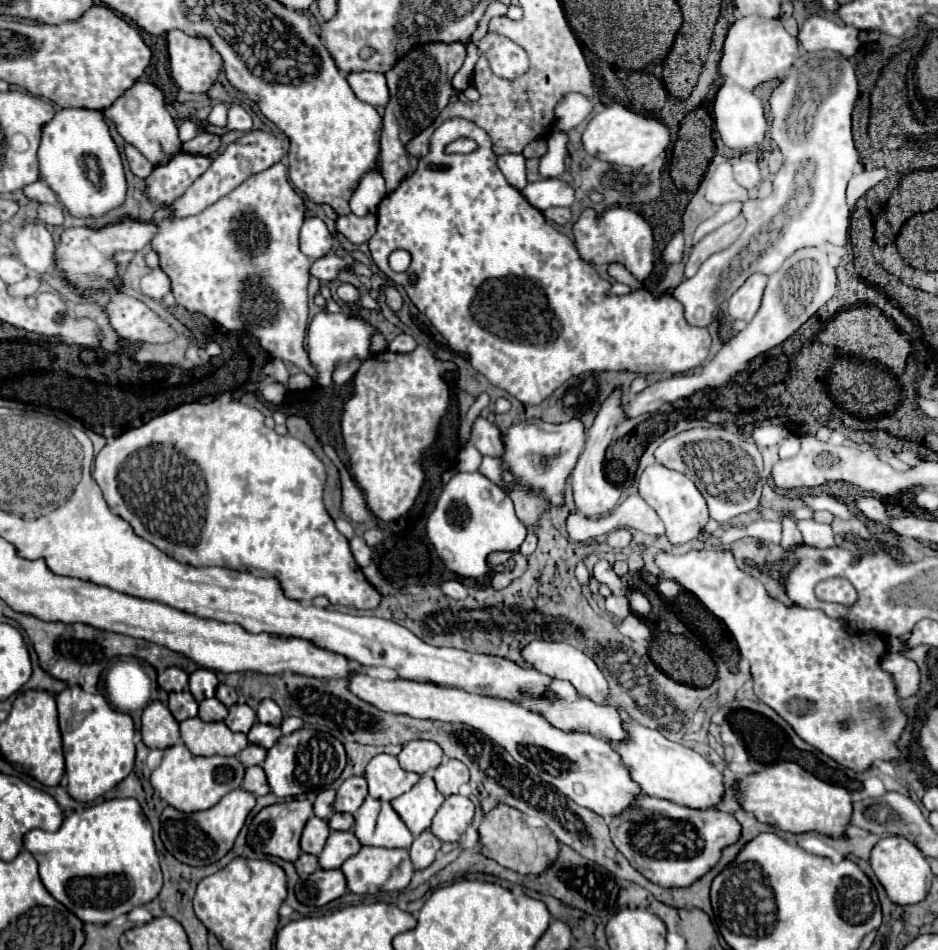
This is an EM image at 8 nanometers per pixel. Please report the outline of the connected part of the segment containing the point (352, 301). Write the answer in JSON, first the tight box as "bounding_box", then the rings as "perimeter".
{"bounding_box":[337,284,359,316],"perimeter":[[[341,284],[339,288],[337,288],[337,294],[339,294],[339,298],[343,300],[343,302],[347,302],[353,310],[351,310],[351,314],[355,314],[355,316],[359,316],[357,314],[357,300],[359,300],[359,290],[353,286],[353,284]]]}

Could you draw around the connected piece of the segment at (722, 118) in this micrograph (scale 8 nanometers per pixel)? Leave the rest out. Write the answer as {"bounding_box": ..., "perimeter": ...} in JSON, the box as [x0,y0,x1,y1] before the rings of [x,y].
{"bounding_box":[713,78,767,150],"perimeter":[[[725,78],[725,84],[719,88],[715,100],[713,100],[713,118],[715,118],[715,130],[721,134],[721,140],[725,146],[733,150],[747,150],[751,146],[757,146],[763,142],[767,132],[767,120],[763,114],[761,100],[749,92],[737,86],[737,82]]]}

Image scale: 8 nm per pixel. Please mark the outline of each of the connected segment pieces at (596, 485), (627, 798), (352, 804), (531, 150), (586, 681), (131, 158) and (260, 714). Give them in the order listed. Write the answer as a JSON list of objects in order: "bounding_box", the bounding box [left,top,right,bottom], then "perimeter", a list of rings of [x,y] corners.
[{"bounding_box":[571,392,623,516],"perimeter":[[[613,392],[601,406],[597,418],[595,418],[595,424],[593,428],[589,430],[587,434],[587,442],[585,442],[585,448],[573,468],[573,474],[571,474],[571,484],[573,484],[573,496],[575,496],[575,504],[577,504],[577,510],[585,516],[591,516],[591,514],[607,514],[609,510],[613,510],[621,498],[619,490],[609,484],[605,480],[605,472],[603,472],[603,460],[605,460],[605,450],[607,446],[611,444],[611,438],[613,438],[613,432],[617,428],[617,424],[621,422],[623,418],[623,406],[619,402],[619,392]]]},{"bounding_box":[347,672,643,818],"perimeter":[[[359,672],[349,674],[347,688],[357,698],[373,704],[383,712],[441,722],[463,722],[481,730],[499,746],[503,746],[515,758],[515,762],[537,774],[541,780],[553,784],[567,798],[571,798],[573,794],[573,800],[579,806],[585,806],[603,818],[613,818],[623,810],[629,810],[635,798],[643,794],[641,786],[631,778],[627,766],[623,766],[619,752],[609,746],[609,742],[589,734],[561,732],[553,728],[541,714],[525,710],[513,702],[469,694],[459,688],[445,688],[437,684],[421,684],[411,680],[379,680]]]},{"bounding_box":[333,776,367,814],"perimeter":[[[353,776],[353,778],[345,780],[345,782],[339,786],[333,808],[335,808],[335,812],[355,814],[355,812],[361,808],[365,796],[367,796],[367,782],[365,782],[365,778]]]},{"bounding_box":[523,140,547,158],"perimeter":[[[535,140],[535,142],[531,142],[531,144],[527,144],[525,148],[523,148],[523,156],[525,158],[539,158],[539,156],[543,156],[547,152],[547,144],[545,144],[545,140]]]},{"bounding_box":[523,640,609,704],"perimeter":[[[533,640],[529,646],[525,646],[523,650],[523,658],[539,672],[543,674],[549,674],[551,678],[561,678],[561,680],[569,680],[577,692],[593,702],[599,702],[599,704],[609,704],[609,698],[607,698],[607,692],[609,692],[609,686],[607,686],[607,680],[601,672],[601,668],[595,664],[593,658],[589,658],[587,654],[583,654],[581,650],[565,644],[565,642],[547,642],[547,640]]]},{"bounding_box":[125,144,153,178],"perimeter":[[[125,144],[125,156],[127,156],[127,162],[129,162],[129,168],[131,168],[131,172],[135,174],[135,176],[139,176],[139,178],[145,178],[145,176],[149,176],[151,174],[151,170],[153,170],[153,164],[135,148],[135,146],[131,146],[131,144]]]},{"bounding_box":[257,700,281,726],"perimeter":[[[263,700],[259,710],[257,710],[257,720],[263,724],[271,724],[271,726],[281,726],[281,708],[273,702],[273,700]]]}]

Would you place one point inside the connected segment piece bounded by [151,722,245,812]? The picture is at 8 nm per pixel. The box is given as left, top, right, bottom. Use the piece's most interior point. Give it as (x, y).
(190, 783)

